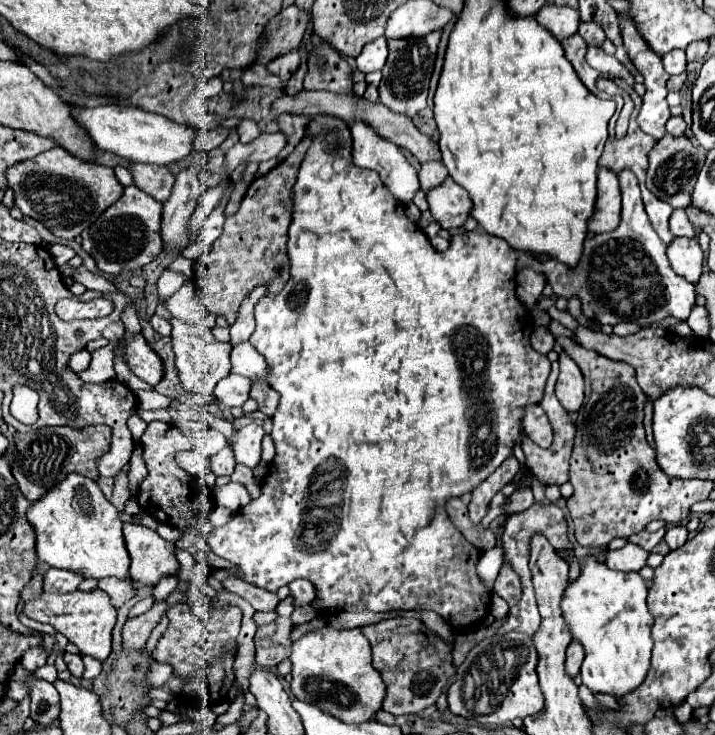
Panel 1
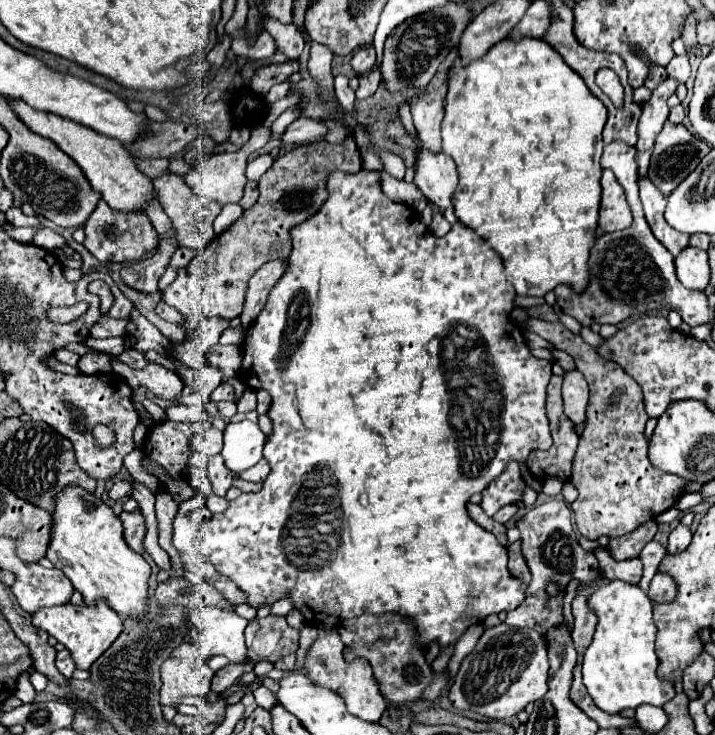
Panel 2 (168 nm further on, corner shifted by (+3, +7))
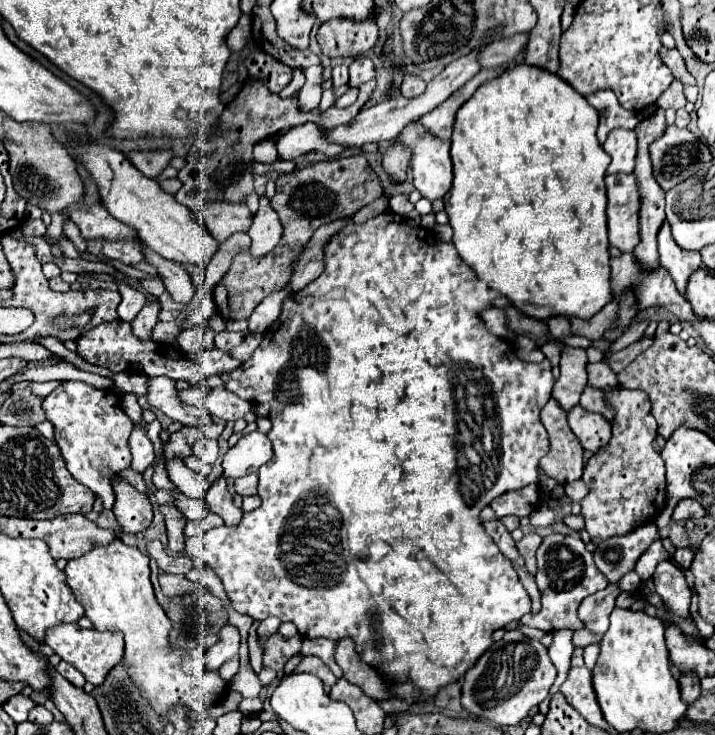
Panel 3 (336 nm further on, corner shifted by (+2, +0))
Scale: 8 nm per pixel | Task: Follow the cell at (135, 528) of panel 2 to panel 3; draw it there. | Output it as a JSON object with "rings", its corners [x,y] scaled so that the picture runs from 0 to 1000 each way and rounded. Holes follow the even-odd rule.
{"rings":[[[158,649],[158,665],[164,673],[158,698],[164,703],[166,717],[175,725],[206,722],[214,706],[214,690],[211,682],[203,676],[203,671],[194,671],[189,663],[183,663],[175,654],[166,654],[164,649]]]}

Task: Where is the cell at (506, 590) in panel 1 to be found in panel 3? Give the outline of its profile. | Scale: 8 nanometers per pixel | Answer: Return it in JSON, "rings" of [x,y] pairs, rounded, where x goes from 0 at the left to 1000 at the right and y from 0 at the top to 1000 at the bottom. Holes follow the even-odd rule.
{"rings":[[[748,725],[734,728],[734,731],[723,739],[723,747],[726,747],[726,752],[729,752],[731,763],[734,763],[737,777],[743,777],[743,782],[748,782],[748,777],[751,777],[751,769],[748,769],[748,747],[754,744],[754,739],[757,739],[757,731],[748,728]]]}

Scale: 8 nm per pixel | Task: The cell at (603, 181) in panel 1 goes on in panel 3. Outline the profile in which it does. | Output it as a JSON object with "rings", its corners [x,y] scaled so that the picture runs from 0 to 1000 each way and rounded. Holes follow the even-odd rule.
{"rings":[[[849,238],[852,331],[866,341],[885,341],[894,331],[894,263],[885,238]]]}

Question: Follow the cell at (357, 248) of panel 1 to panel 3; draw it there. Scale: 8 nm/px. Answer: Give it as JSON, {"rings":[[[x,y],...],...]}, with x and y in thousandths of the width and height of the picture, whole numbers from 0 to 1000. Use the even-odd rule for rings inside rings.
{"rings":[[[547,284],[513,298],[508,306],[499,306],[494,295],[483,295],[483,309],[452,333],[452,358],[452,371],[432,385],[432,390],[396,410],[387,442],[382,442],[382,450],[376,445],[368,453],[376,464],[365,467],[351,488],[337,494],[326,507],[309,510],[315,527],[337,543],[379,551],[376,570],[382,581],[373,592],[382,605],[382,624],[362,638],[365,690],[340,698],[331,717],[309,714],[290,722],[284,728],[284,758],[312,790],[315,807],[334,834],[351,837],[359,845],[385,837],[393,845],[413,848],[418,864],[432,869],[455,867],[474,872],[488,864],[508,899],[527,907],[552,929],[552,948],[580,948],[592,940],[597,951],[606,951],[617,932],[639,927],[670,891],[681,886],[690,875],[687,861],[692,856],[726,845],[743,831],[740,807],[729,796],[712,761],[678,725],[670,698],[701,671],[754,657],[751,630],[768,616],[768,595],[754,562],[771,540],[776,516],[765,488],[759,494],[737,494],[720,483],[712,464],[681,450],[673,426],[690,418],[687,412],[701,404],[701,396],[673,388],[667,374],[662,374],[662,366],[639,347],[634,331],[608,328],[597,312],[575,309],[569,295],[552,295]],[[687,581],[695,581],[698,595],[676,595]]]}

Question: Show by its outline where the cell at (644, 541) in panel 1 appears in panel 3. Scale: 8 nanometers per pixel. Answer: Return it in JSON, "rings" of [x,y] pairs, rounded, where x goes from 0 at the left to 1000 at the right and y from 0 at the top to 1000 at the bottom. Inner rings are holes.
{"rings":[[[905,712],[902,717],[891,717],[891,722],[880,728],[849,733],[846,739],[838,739],[829,752],[832,769],[855,793],[863,793],[874,780],[888,774],[891,761],[919,731],[919,714]]]}

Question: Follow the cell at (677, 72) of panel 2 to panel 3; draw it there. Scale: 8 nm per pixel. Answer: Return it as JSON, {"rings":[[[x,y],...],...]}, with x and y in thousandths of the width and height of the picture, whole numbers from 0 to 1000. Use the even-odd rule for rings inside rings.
{"rings":[[[924,64],[924,80],[927,80],[927,86],[938,94],[938,99],[944,102],[944,107],[950,107],[952,113],[961,113],[961,116],[972,116],[972,105],[961,97],[958,83],[955,83],[955,78],[950,75],[947,67]]]}

